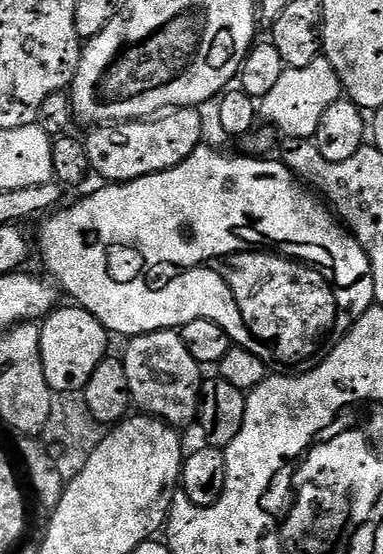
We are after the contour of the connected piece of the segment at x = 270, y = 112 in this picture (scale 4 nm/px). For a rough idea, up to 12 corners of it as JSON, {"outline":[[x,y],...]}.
{"outline":[[319,55],[287,68],[259,116],[296,141],[313,138],[342,97]]}

